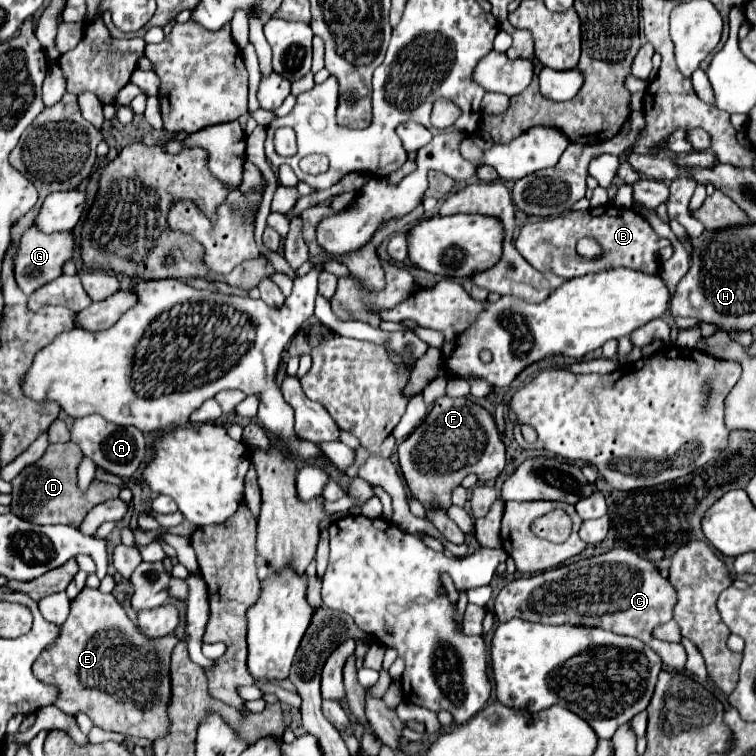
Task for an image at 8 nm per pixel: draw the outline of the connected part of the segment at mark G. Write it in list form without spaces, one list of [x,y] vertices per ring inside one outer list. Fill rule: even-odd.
[[[29,227],[17,245],[17,253],[15,253],[15,261],[13,261],[13,273],[15,273],[15,281],[17,281],[19,289],[25,295],[31,295],[45,283],[59,277],[63,263],[69,261],[71,257],[73,257],[73,233],[71,231],[47,235],[35,227]]]

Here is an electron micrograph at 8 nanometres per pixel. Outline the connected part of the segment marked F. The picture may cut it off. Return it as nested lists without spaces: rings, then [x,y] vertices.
[[[451,397],[437,399],[431,413],[425,417],[425,421],[405,441],[399,443],[397,453],[399,453],[399,465],[409,485],[409,491],[419,503],[423,503],[423,507],[435,505],[439,509],[449,509],[453,489],[459,487],[469,473],[475,473],[479,477],[479,483],[485,483],[497,479],[497,475],[505,467],[505,445],[499,437],[493,417],[489,415],[489,411],[485,411],[481,405],[469,399],[451,399]]]

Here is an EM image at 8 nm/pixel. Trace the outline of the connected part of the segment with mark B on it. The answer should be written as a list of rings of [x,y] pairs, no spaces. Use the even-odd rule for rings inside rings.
[[[603,205],[585,211],[571,211],[567,215],[541,219],[535,223],[525,223],[515,239],[517,251],[541,273],[555,273],[563,279],[581,277],[587,273],[597,273],[603,269],[635,269],[641,273],[659,273],[657,251],[671,245],[669,239],[659,237],[651,225],[633,209],[621,209],[615,205]],[[581,237],[593,237],[601,243],[603,255],[595,261],[587,261],[577,255],[575,243]]]

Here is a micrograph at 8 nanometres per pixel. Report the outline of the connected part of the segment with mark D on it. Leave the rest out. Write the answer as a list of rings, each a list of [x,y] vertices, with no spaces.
[[[57,443],[57,445],[49,445],[47,451],[43,453],[43,457],[33,463],[27,465],[13,481],[13,491],[11,491],[11,513],[37,523],[37,525],[47,525],[47,523],[63,523],[63,525],[71,525],[75,529],[79,529],[79,525],[83,523],[85,515],[99,503],[119,497],[119,487],[111,485],[111,483],[103,483],[99,479],[93,479],[89,489],[83,493],[77,487],[77,467],[81,463],[83,455],[81,449],[75,443]]]

